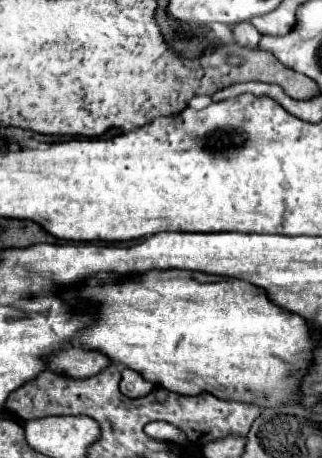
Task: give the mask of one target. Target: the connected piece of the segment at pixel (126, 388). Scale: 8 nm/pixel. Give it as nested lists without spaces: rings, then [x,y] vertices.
[[[126,368],[126,370],[122,372],[120,390],[126,392],[126,396],[132,396],[132,398],[136,398],[136,396],[146,396],[152,388],[154,388],[154,384],[148,382],[148,380],[144,380],[140,374],[136,374],[136,370]]]

